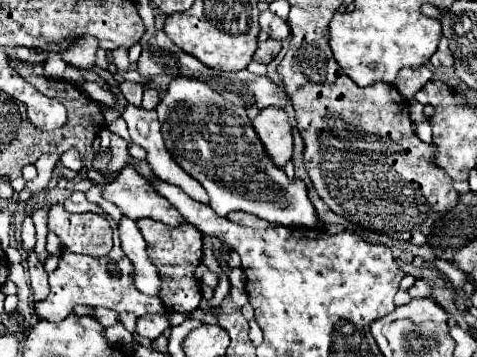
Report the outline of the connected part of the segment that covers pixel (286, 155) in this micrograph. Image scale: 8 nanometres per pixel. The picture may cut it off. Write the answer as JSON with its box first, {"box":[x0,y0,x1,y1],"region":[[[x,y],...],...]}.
{"box":[251,107,293,169],"region":[[[267,107],[259,111],[259,115],[251,123],[255,127],[255,133],[263,141],[263,147],[267,149],[271,161],[275,161],[279,169],[285,169],[287,161],[291,161],[293,155],[293,135],[287,113],[277,107]]]}

